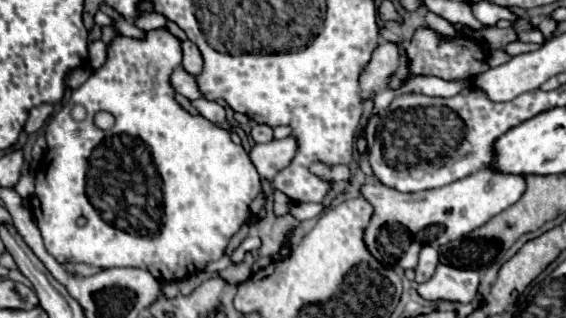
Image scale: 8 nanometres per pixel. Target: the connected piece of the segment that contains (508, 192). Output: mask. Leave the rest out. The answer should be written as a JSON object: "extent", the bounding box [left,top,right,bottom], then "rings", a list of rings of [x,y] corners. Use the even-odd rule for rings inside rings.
{"extent":[360,167,526,269],"rings":[[[486,167],[440,189],[400,193],[382,183],[372,183],[362,185],[360,191],[374,207],[374,215],[364,237],[370,253],[374,253],[374,257],[386,267],[398,265],[404,269],[414,269],[418,265],[418,253],[424,245],[440,247],[448,241],[462,239],[500,211],[514,205],[526,191],[526,179],[524,175],[500,173],[494,167]]]}

